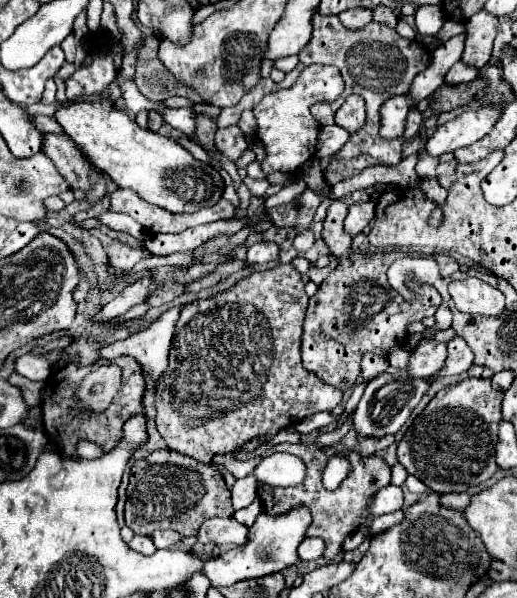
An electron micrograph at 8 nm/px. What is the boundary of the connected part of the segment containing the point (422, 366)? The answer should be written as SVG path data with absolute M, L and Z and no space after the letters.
M424 341L412 349L408 373L412 377L430 377L444 367L446 357L448 357L448 347L444 343Z

